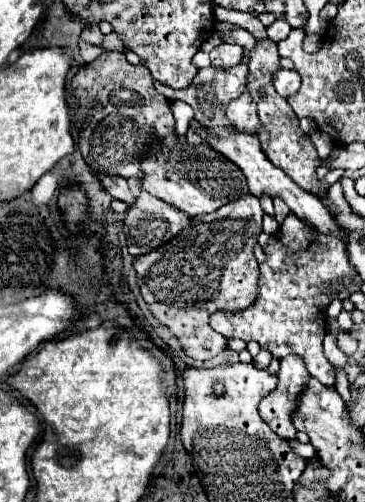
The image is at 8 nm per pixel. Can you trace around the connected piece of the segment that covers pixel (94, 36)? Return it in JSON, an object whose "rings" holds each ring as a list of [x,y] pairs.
{"rings":[[[92,23],[92,25],[86,25],[86,27],[84,27],[84,31],[82,31],[82,39],[88,41],[88,43],[92,43],[92,45],[100,45],[100,41],[104,39],[104,35],[100,33],[98,25]]]}

